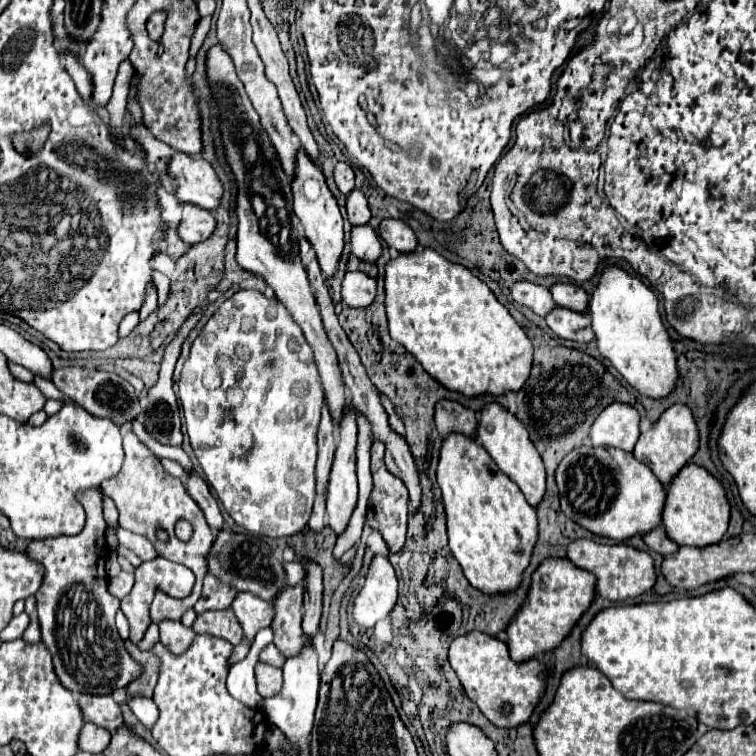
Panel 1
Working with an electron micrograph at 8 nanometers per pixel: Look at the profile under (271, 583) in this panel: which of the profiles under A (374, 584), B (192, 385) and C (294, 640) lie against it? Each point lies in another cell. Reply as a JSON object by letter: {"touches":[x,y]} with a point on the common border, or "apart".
{"A":"apart","B":{"touches":[255,534]},"C":{"touches":[278,594]}}

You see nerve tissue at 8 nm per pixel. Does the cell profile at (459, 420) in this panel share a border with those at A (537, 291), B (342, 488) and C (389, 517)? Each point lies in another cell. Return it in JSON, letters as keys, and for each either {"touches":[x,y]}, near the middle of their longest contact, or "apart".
{"A":"apart","B":"apart","C":"apart"}

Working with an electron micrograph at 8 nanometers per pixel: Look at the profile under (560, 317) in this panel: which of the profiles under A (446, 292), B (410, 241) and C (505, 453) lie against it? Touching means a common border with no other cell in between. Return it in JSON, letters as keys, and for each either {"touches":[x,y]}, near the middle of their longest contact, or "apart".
{"A":"apart","B":"apart","C":"apart"}

